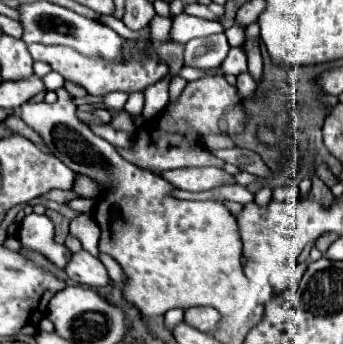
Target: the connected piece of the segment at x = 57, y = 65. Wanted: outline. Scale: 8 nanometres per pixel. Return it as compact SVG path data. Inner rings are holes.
M139 38L127 40L125 44L124 60L111 62L99 61L99 57L83 57L75 50L61 45L43 45L43 43L31 43L27 45L29 53L33 59L37 61L45 61L51 65L53 71L57 71L59 75L63 75L67 81L73 81L77 85L81 85L89 95L105 95L111 91L123 91L123 93L135 93L135 91L145 91L151 83L157 83L163 75L167 75L167 64L157 57L145 57L140 55L134 58L132 54L141 54L143 49L149 47L149 40Z

